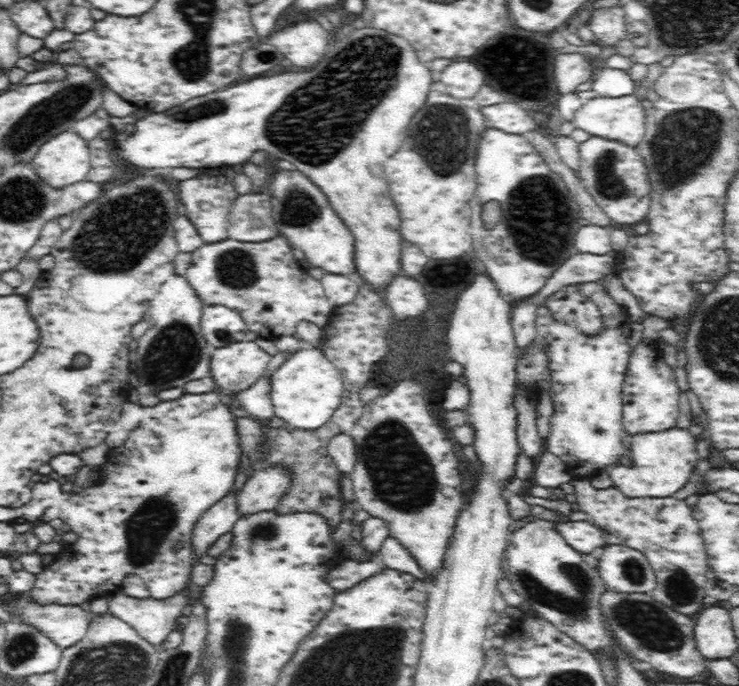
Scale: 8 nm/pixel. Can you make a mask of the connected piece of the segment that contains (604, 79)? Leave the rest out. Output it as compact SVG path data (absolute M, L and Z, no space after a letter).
M604 68L592 84L592 90L598 97L617 98L635 94L639 83L634 81L624 69Z

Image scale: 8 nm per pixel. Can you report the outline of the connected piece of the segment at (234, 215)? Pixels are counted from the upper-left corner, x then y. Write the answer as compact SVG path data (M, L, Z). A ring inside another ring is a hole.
M244 194L234 200L229 212L229 237L240 242L266 242L278 236L278 226L270 218L270 198L266 194Z

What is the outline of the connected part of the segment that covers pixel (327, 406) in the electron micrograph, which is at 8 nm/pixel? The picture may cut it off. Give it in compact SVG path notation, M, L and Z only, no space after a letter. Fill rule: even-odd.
M311 346L292 353L271 376L271 401L275 415L300 433L324 426L342 402L344 381L342 373L318 348Z

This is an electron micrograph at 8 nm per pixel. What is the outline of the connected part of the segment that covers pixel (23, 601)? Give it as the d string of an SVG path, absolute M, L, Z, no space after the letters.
M28 594L8 596L6 605L20 623L34 625L62 650L85 638L93 615L80 605L40 605Z

